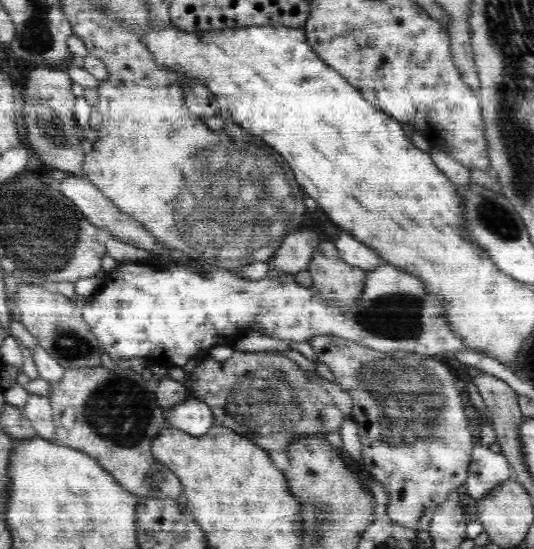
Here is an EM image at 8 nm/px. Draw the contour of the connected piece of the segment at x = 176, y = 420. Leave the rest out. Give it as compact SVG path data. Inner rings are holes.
M192 396L170 406L165 412L165 417L170 426L194 437L206 434L216 425L210 406Z

